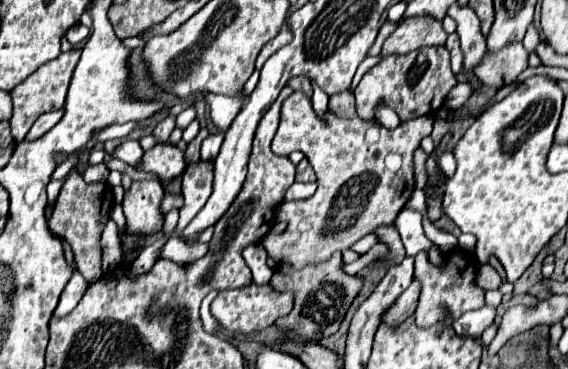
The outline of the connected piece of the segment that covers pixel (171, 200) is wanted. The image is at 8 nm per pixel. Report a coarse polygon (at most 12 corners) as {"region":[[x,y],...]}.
{"region":[[164,187],[162,211],[168,213],[172,207],[183,205],[182,195],[172,195]]}

